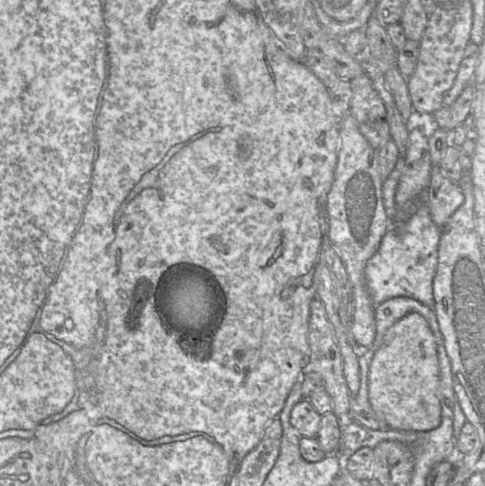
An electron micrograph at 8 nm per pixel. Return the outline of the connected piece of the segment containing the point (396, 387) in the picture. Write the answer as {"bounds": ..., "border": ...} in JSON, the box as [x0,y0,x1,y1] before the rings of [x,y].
{"bounds":[368,313,440,431],"border":[[[409,313],[387,330],[370,363],[368,398],[377,416],[393,430],[430,431],[440,425],[437,345],[420,314]]]}

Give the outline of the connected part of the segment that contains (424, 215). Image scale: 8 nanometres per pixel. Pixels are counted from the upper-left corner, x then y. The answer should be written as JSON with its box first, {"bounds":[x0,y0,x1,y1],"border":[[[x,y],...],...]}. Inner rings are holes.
{"bounds":[364,203,441,310],"border":[[[427,203],[421,204],[409,219],[396,219],[383,237],[377,252],[364,269],[368,293],[375,305],[393,297],[413,298],[433,310],[433,278],[438,264],[441,230],[432,220]]]}

